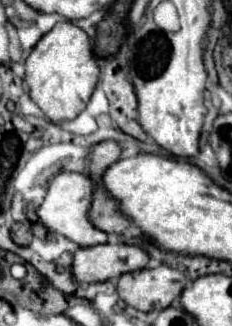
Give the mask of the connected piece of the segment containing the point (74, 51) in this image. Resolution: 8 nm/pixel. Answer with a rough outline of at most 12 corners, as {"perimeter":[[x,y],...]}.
{"perimeter":[[56,23],[26,59],[52,121],[84,111],[98,63],[88,33]]}

